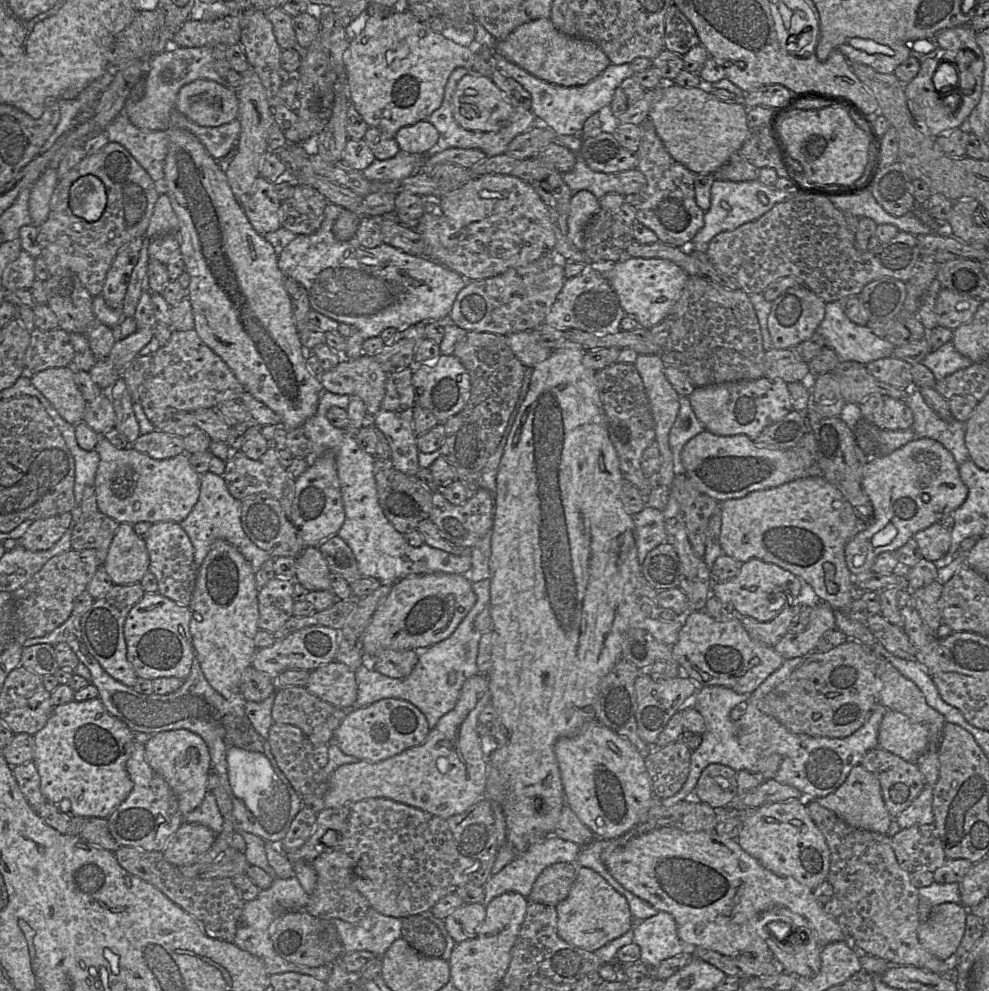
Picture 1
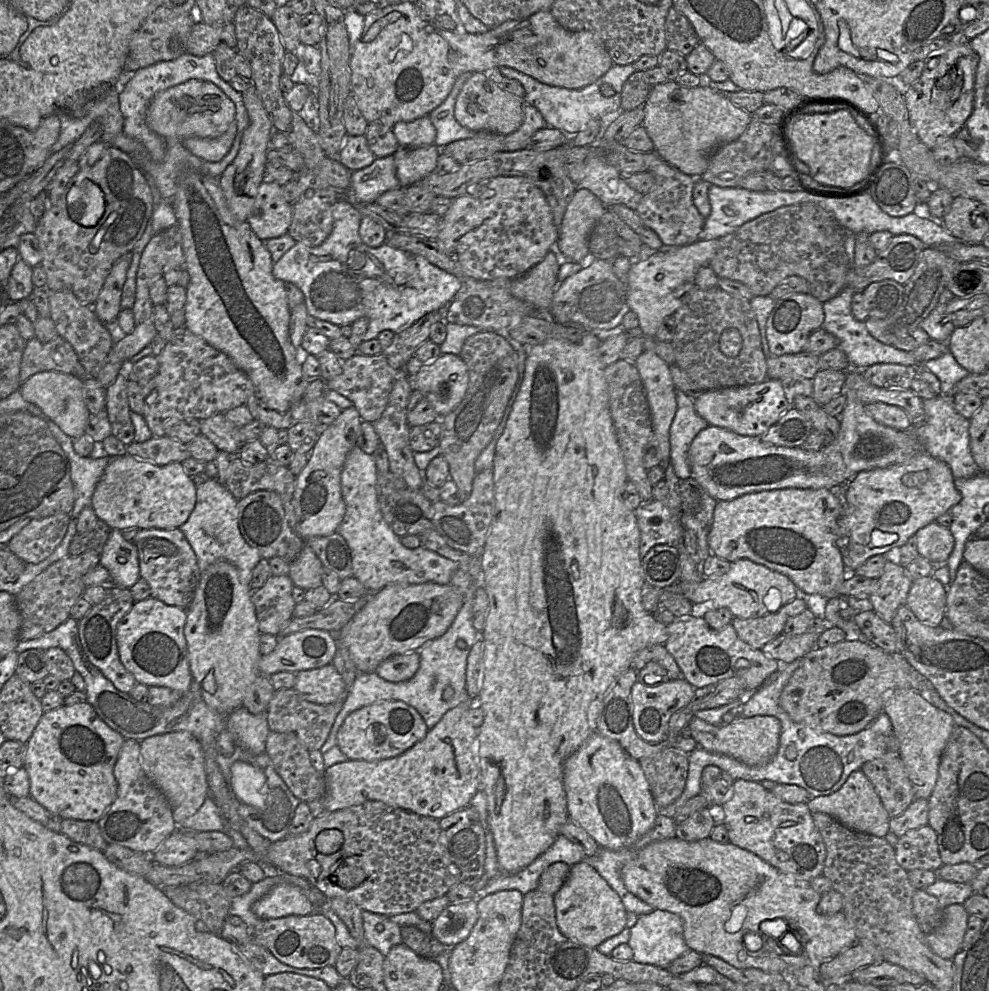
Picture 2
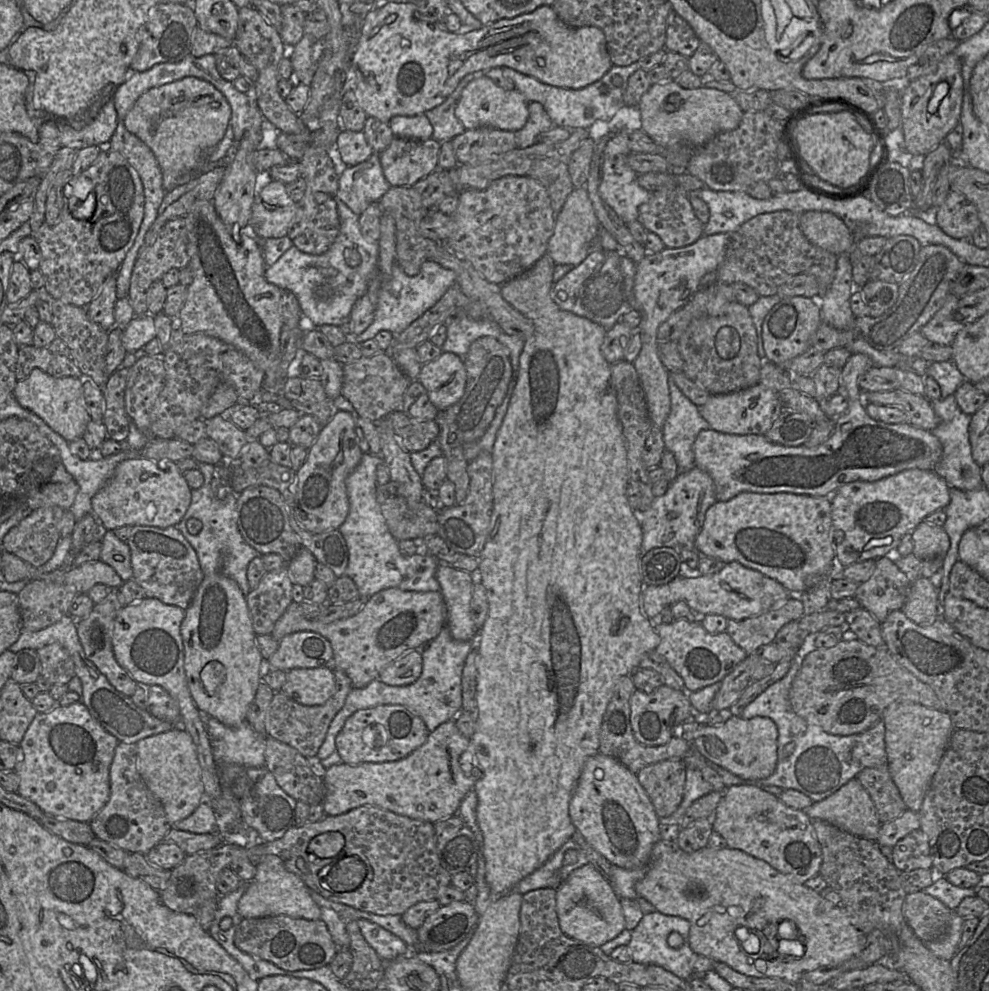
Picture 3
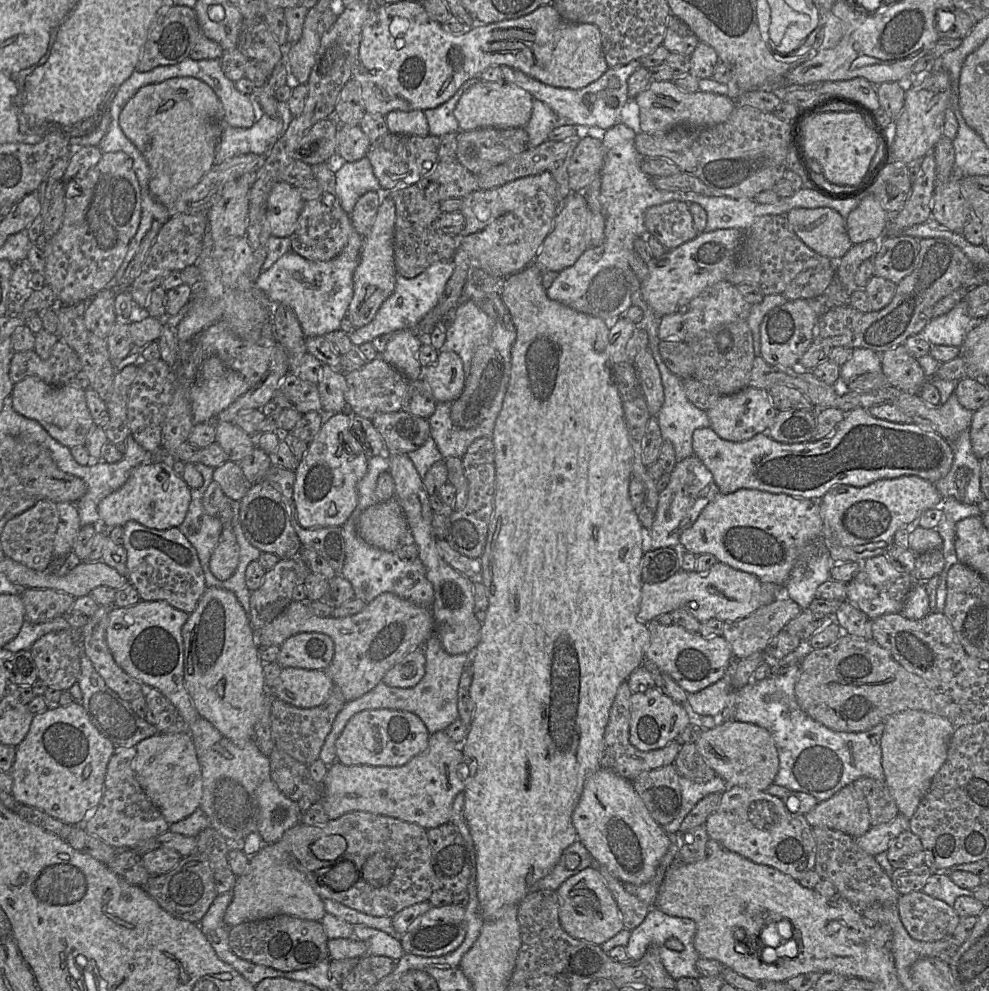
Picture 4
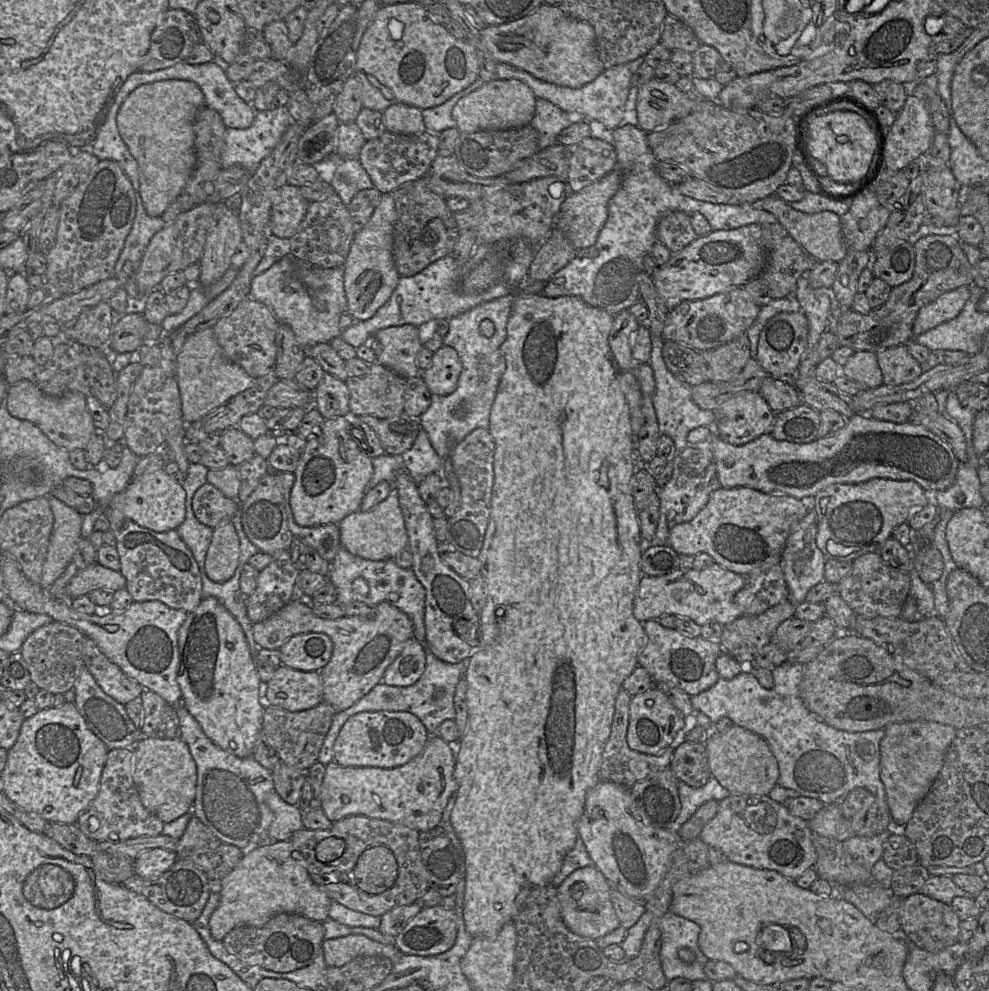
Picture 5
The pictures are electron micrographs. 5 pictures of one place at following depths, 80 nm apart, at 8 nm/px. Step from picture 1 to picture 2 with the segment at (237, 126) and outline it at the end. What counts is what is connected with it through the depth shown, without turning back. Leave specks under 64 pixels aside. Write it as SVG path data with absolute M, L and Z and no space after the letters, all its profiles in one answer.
M234 120L227 131L217 138L190 137L182 140L183 146L196 157L207 162L219 162L230 151L237 133Z

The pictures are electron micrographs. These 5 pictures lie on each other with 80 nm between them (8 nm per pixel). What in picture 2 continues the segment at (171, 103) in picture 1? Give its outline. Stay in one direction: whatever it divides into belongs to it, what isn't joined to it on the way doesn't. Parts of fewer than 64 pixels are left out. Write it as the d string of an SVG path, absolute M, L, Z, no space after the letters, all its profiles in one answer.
M186 51L174 60L160 61L135 71L129 78L123 90L119 93L119 105L124 120L123 133L128 137L140 141L149 152L151 158L157 162L161 162L164 159L167 141L148 127L146 123L148 107L157 93L184 83L190 79L210 81L214 83L234 102L236 107L235 121L237 123L237 133L231 149L236 150L238 154L243 132L249 124L249 117L244 105L242 93L236 91L230 83L224 81L219 76L216 70L214 56L211 53L204 56L195 56Z

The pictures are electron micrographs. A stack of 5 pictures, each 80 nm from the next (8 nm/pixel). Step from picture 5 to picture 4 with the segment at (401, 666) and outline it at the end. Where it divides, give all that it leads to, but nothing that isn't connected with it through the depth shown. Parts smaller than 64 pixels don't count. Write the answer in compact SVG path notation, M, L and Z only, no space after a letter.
M422 647L416 648L390 668L384 675L382 682L391 687L414 687L425 674L425 662Z

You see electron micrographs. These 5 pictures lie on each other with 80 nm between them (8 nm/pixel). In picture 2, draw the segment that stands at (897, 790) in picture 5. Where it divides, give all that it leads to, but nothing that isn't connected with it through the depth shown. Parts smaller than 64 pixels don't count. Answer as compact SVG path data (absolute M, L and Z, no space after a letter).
M900 688L890 692L884 702L900 755L913 784L915 799L928 799L938 779L939 764L955 723L950 714L926 701L913 689Z

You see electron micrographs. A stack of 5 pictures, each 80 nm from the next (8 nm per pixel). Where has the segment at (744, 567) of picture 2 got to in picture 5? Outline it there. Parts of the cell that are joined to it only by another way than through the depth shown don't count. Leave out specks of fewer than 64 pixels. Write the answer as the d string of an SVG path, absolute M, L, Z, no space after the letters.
M717 563L702 570L678 569L659 577L642 575L634 598L633 615L640 622L670 615L687 617L699 626L712 621L725 626L743 616L734 596L745 583L746 576L731 572Z

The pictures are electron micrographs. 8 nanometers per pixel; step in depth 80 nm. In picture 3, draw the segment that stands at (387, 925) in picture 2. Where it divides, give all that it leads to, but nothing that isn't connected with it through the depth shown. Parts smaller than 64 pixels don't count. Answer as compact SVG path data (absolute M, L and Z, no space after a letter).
M366 919L357 921L366 942L385 961L409 953L409 947L398 936Z

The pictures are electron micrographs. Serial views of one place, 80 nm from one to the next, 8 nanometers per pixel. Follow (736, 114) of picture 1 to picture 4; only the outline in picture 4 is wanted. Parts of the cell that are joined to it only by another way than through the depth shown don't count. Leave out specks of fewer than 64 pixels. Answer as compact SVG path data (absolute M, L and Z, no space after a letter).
M652 81L635 99L640 110L641 131L646 134L664 134L676 127L711 127L725 122L736 107L736 101L727 95L700 90L684 92L674 81Z

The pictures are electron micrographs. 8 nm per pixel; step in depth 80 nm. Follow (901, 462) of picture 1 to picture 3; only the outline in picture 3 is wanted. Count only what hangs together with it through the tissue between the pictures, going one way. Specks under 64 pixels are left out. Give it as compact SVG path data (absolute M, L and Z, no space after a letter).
M909 469L899 472L894 475L884 477L877 481L864 481L856 480L847 483L840 488L838 488L830 498L831 500L831 519L832 519L832 529L833 529L833 540L834 548L836 553L836 562L838 567L845 567L856 562L862 562L868 559L878 559L885 556L891 549L897 548L901 538L907 534L911 533L921 522L924 521L925 517L933 513L936 510L944 510L944 508L950 502L950 488L945 481L945 479L939 476L934 470L920 470L920 469Z

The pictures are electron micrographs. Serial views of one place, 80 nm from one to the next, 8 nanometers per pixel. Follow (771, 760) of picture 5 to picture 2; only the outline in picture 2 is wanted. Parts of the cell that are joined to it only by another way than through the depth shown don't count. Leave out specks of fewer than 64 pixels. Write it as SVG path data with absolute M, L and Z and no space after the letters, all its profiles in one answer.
M738 715L726 725L713 725L694 716L689 722L691 736L698 747L707 751L728 755L750 766L762 766L777 753L780 736L780 722L770 715L744 717Z

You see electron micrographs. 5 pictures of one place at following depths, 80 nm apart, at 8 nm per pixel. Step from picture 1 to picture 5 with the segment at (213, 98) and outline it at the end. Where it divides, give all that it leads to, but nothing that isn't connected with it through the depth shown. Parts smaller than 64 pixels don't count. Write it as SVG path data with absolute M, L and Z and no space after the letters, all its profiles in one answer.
M169 79L140 85L118 112L118 130L137 160L139 193L149 216L163 214L181 194L196 166L194 122L204 105L204 94L196 83Z

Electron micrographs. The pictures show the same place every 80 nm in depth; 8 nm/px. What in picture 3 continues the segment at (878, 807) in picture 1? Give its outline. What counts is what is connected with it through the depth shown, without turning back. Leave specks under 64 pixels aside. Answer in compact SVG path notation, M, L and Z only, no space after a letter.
M857 778L825 799L804 809L810 819L821 819L861 838L876 841L880 822L874 803Z

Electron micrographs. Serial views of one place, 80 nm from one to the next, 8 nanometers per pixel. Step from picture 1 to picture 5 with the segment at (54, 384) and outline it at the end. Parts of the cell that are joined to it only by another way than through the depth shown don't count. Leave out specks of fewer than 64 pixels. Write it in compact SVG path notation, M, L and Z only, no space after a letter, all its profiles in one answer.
M21 380L8 388L9 413L19 419L25 419L35 424L56 445L67 451L85 449L92 436L97 433L94 422L87 407L86 395L80 392L68 392L62 396L45 395L36 385L28 380Z

